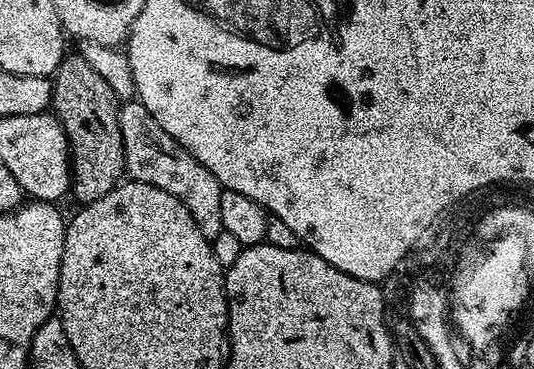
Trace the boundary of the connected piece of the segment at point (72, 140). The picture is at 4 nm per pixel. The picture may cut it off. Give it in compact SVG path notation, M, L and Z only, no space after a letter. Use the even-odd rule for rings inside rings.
M78 52L68 53L55 70L51 87L51 106L55 117L58 118L67 134L67 145L71 152L70 193L75 194L79 204L101 200L101 196L105 196L113 187L119 185L124 177L125 156L123 155L121 128L117 124L120 105L120 99L115 97L113 88L105 84L105 79Z

